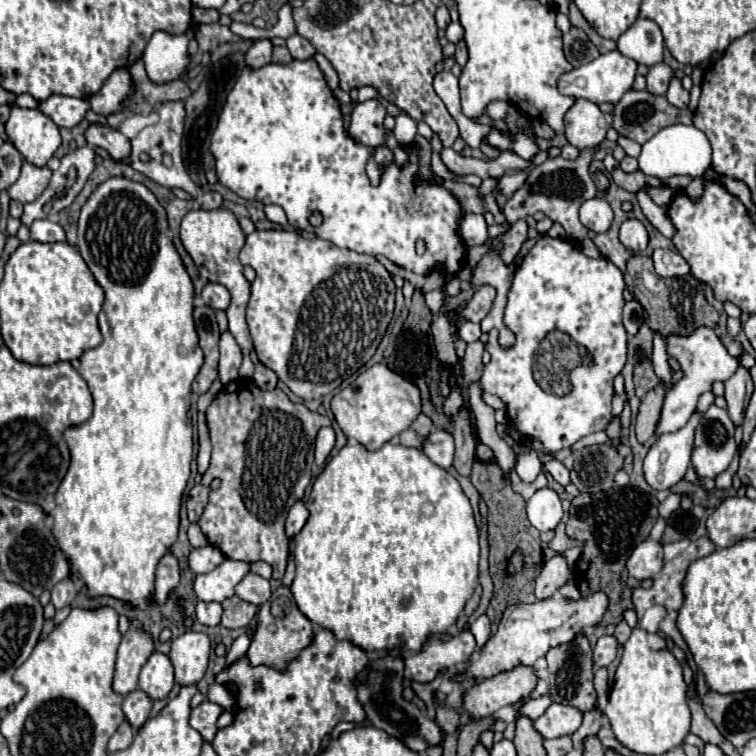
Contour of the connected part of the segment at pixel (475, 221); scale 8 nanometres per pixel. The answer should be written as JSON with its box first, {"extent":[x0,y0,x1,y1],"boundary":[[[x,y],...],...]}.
{"extent":[460,213,488,245],"boundary":[[[468,213],[468,215],[464,215],[464,219],[460,223],[460,235],[468,245],[484,245],[488,239],[486,227],[488,225],[482,215]]]}

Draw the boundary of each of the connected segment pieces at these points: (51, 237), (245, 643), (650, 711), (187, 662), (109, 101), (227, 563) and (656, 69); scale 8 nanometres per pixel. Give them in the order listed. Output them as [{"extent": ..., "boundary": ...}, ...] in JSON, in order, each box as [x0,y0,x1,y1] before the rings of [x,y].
[{"extent":[30,219,66,243],"boundary":[[[40,219],[30,225],[30,239],[36,239],[40,243],[54,243],[54,241],[66,241],[66,235],[56,221]]]},{"extent":[226,627,254,665],"boundary":[[[248,627],[248,631],[242,633],[242,635],[234,641],[234,645],[230,647],[230,651],[228,651],[228,655],[226,655],[226,665],[234,663],[236,659],[240,659],[240,657],[246,653],[246,647],[250,647],[250,635],[252,635],[252,633],[254,633],[254,627]]]},{"extent":[604,627,690,753],"boundary":[[[640,627],[632,629],[632,635],[622,649],[610,701],[604,709],[610,727],[618,741],[636,753],[666,753],[680,745],[690,731],[690,709],[682,667],[672,651],[668,651],[664,637],[658,633],[648,633]]]},{"extent":[170,631,210,685],"boundary":[[[186,631],[172,641],[170,661],[178,685],[198,685],[206,673],[210,655],[210,641],[204,633]]]},{"extent":[88,69,134,115],"boundary":[[[118,69],[118,71],[114,71],[114,73],[106,79],[106,83],[102,85],[102,89],[88,99],[90,109],[92,109],[94,113],[110,115],[110,113],[114,113],[114,111],[120,109],[122,99],[124,99],[126,95],[130,95],[132,89],[134,89],[134,87],[132,87],[130,73],[128,73],[126,69]]]},{"extent":[194,559,250,603],"boundary":[[[224,559],[224,563],[220,563],[214,571],[196,575],[194,593],[196,593],[198,601],[222,603],[224,599],[234,595],[234,587],[248,571],[250,571],[248,563]]]},{"extent":[646,63,672,95],"boundary":[[[658,63],[658,65],[650,67],[650,71],[646,75],[646,83],[648,83],[646,89],[652,95],[666,95],[670,79],[672,79],[672,69],[666,63]]]}]

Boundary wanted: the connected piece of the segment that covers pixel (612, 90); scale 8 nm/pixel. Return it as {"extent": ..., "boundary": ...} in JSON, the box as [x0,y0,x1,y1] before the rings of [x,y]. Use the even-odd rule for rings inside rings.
{"extent":[558,51,638,105],"boundary":[[[610,51],[606,55],[600,55],[598,59],[580,65],[578,69],[572,69],[570,73],[564,73],[558,79],[558,89],[562,91],[562,95],[570,95],[570,97],[584,97],[590,99],[592,103],[600,105],[600,103],[618,103],[622,99],[622,95],[632,87],[634,77],[636,77],[636,67],[638,63],[630,57],[624,57],[620,51]]]}

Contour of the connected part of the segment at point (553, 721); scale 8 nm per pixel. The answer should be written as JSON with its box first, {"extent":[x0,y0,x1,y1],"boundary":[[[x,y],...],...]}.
{"extent":[534,703,582,739],"boundary":[[[552,703],[546,713],[534,721],[538,733],[546,739],[556,739],[562,735],[572,735],[582,723],[582,713],[574,707]]]}

